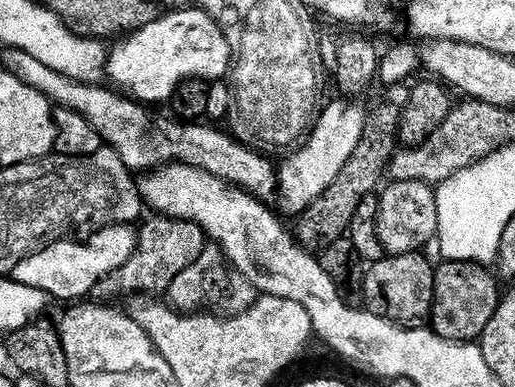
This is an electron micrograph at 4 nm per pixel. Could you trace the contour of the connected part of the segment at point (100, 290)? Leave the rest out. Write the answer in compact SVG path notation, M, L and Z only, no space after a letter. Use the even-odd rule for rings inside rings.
M153 215L150 218L149 222L146 220L140 226L137 246L131 259L127 259L123 267L111 271L111 275L95 283L92 292L94 298L121 297L124 293L164 294L171 283L175 283L175 279L179 279L179 275L183 275L183 271L187 271L187 267L191 267L195 259L199 259L207 244L207 234L200 225L193 221L182 221L178 217Z

